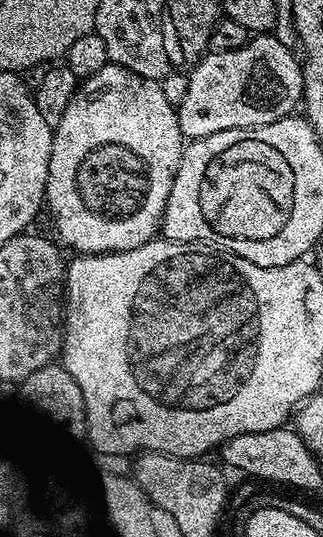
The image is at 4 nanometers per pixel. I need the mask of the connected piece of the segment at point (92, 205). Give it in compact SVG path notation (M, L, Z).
M103 65L94 75L83 78L79 82L76 94L70 99L70 103L62 111L62 119L54 126L50 133L48 146L48 182L44 188L46 209L52 212L56 220L56 229L60 232L59 240L76 249L80 255L99 255L102 253L125 253L127 249L137 249L138 246L153 240L161 232L166 203L170 199L172 184L176 178L176 172L180 166L180 160L184 154L186 138L180 130L177 106L171 103L163 93L160 81L152 81L149 77L143 77L124 69L121 65Z

